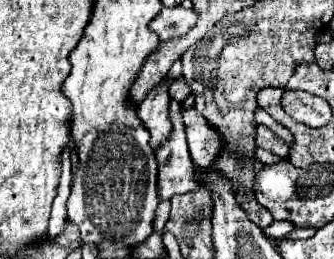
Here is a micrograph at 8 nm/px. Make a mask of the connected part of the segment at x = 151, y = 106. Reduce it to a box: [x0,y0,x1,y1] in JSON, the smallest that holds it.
[138,84,172,150]

